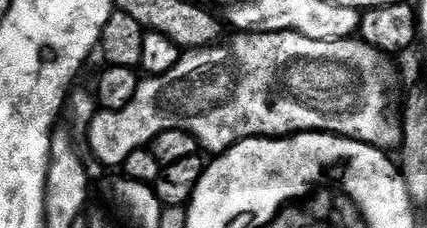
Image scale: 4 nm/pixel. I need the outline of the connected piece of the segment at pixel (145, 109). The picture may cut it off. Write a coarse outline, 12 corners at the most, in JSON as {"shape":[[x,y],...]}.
{"shape":[[242,33],[182,53],[87,145],[159,132],[210,155],[341,134],[393,152],[383,55],[360,37]]}

